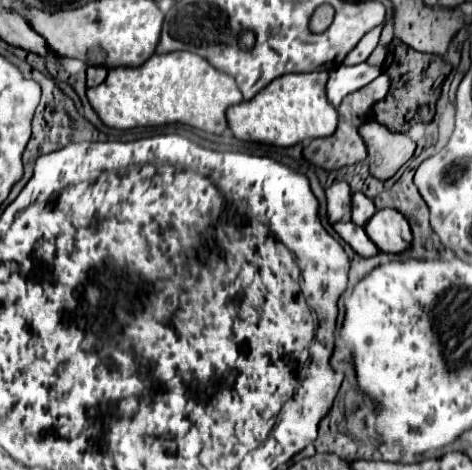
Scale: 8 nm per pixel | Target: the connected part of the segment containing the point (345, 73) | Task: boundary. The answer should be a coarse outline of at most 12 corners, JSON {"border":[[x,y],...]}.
{"border":[[337,66],[327,82],[329,104],[337,108],[349,92],[361,90],[381,68]]}

